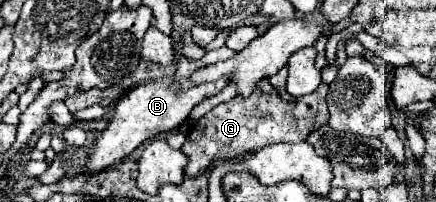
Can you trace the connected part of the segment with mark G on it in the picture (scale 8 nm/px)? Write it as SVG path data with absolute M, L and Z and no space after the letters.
M263 79L257 83L255 91L249 97L239 95L229 103L213 107L207 115L203 115L199 121L191 125L187 141L181 147L181 151L189 157L185 175L199 177L217 159L243 157L245 153L257 151L271 143L303 141L311 129L323 125L329 119L325 95L327 95L327 85L321 83L313 93L297 99L297 103L289 103L277 95L277 89L267 79Z

